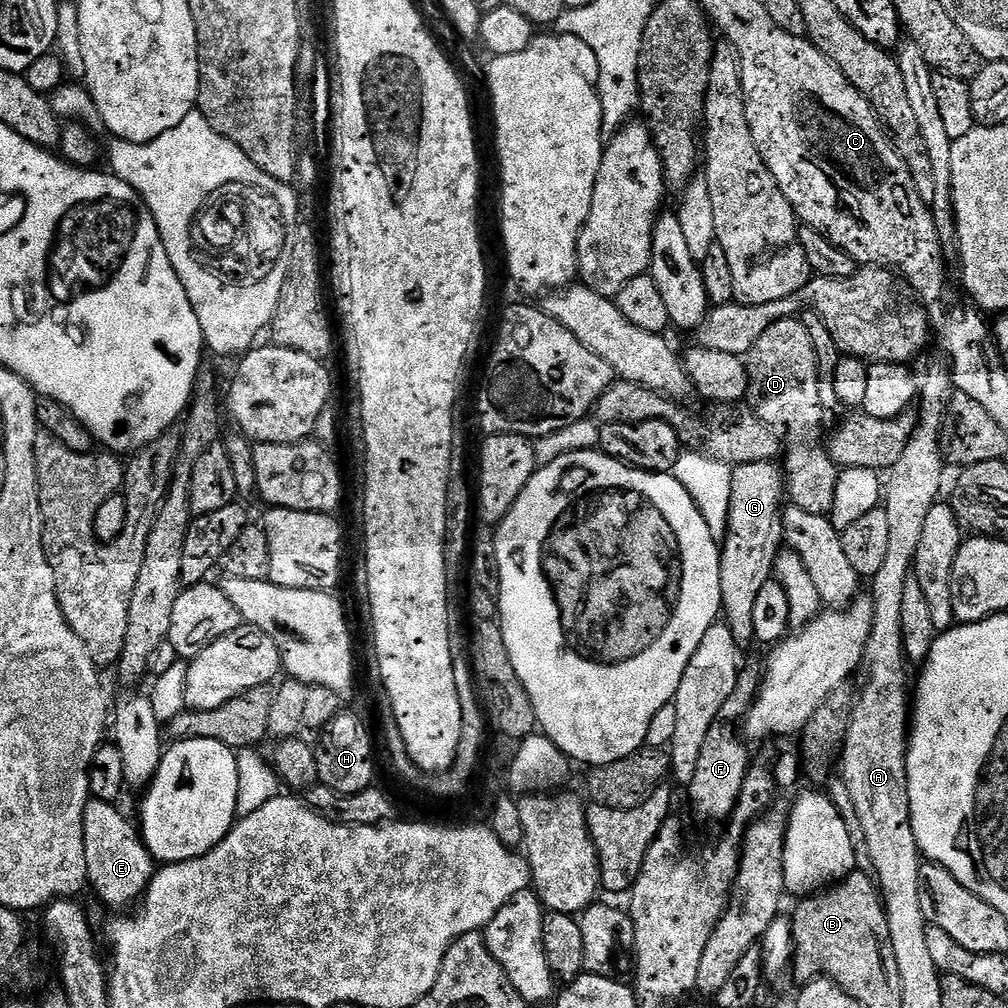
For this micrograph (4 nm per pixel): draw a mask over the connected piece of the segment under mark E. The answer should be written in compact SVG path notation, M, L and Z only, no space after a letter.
M89 799L84 815L86 870L90 888L100 895L100 900L106 907L128 910L132 903L135 905L147 893L154 875L154 861L137 825L133 821L131 824L118 809L116 804Z

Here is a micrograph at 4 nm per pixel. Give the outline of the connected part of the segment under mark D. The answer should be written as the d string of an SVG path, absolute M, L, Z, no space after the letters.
M783 319L770 325L746 355L746 367L751 407L773 425L784 424L786 451L782 467L787 499L810 514L831 517L838 490L838 466L830 458L822 436L820 440L820 423L824 420L824 396L820 393L822 365L803 319Z

